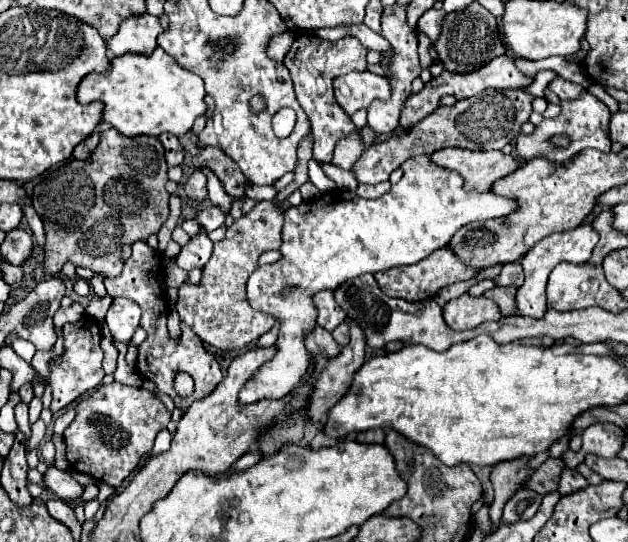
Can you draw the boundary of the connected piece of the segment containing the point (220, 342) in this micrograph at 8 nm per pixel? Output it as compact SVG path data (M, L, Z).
M274 200L256 202L256 206L236 220L226 238L214 242L214 252L210 260L202 268L200 284L182 282L178 288L178 304L176 310L180 320L192 324L202 342L216 346L220 350L238 350L246 344L260 338L274 326L274 318L270 314L262 314L246 302L246 282L250 274L258 268L258 258L266 250L280 248L280 230L284 224L284 210Z

